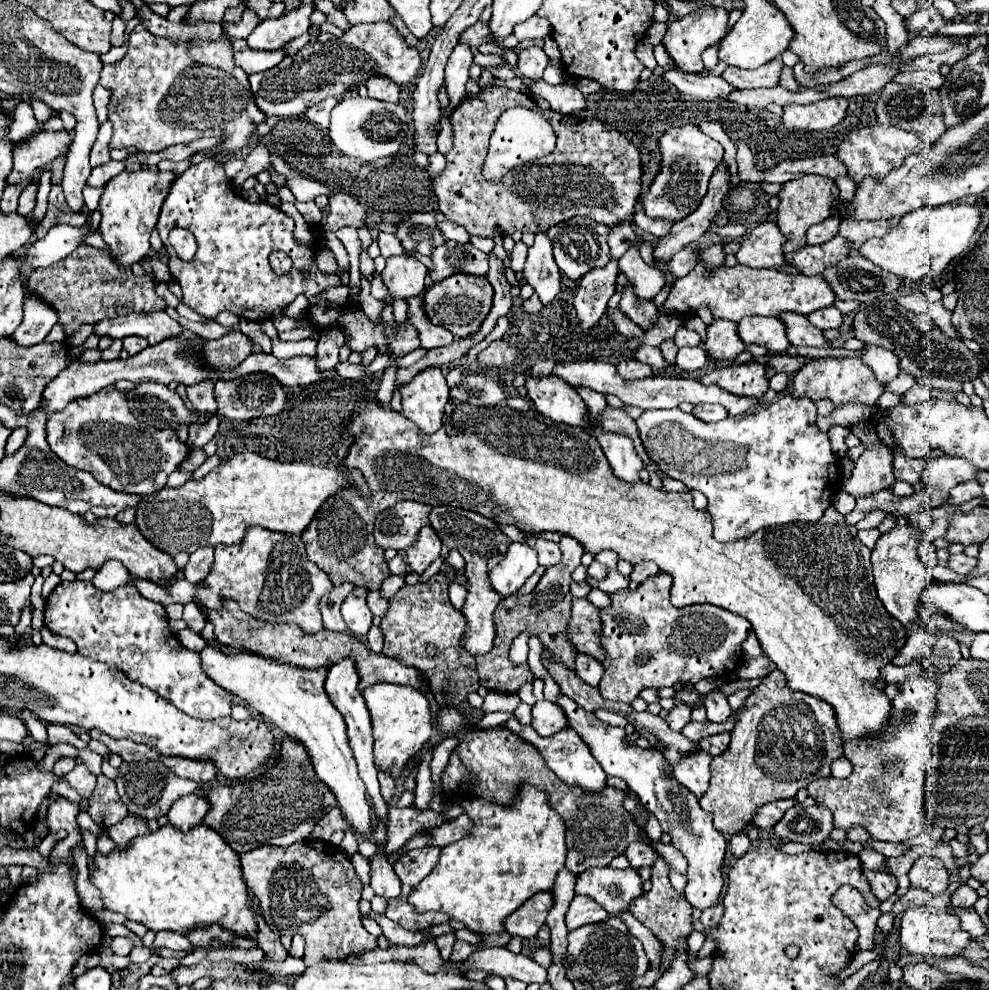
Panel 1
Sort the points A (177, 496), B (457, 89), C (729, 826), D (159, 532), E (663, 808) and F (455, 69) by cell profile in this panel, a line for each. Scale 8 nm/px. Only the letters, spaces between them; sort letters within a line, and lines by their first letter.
A D
B F
C
E

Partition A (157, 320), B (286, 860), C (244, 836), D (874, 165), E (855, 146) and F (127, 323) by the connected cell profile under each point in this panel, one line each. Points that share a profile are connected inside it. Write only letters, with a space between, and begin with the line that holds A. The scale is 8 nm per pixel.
A F
B
C
D E

